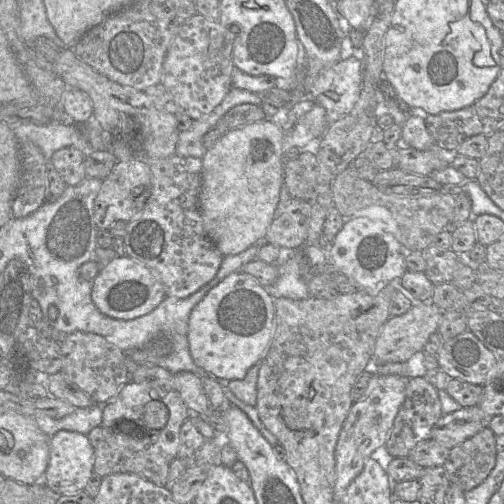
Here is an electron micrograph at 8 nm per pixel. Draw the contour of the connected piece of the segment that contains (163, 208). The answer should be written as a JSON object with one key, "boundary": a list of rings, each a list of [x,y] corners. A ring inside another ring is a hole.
{"boundary":[[[173,154],[165,158],[135,156],[145,162],[151,172],[151,194],[143,208],[129,220],[124,236],[125,255],[154,269],[162,279],[166,294],[186,298],[208,284],[216,276],[224,255],[207,234],[200,213],[201,168],[200,158]]]}

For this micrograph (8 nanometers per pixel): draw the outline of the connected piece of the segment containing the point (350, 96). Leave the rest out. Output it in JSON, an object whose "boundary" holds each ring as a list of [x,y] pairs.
{"boundary":[[[350,57],[323,69],[311,89],[312,101],[321,105],[329,123],[346,116],[357,101],[362,87],[362,62]]]}

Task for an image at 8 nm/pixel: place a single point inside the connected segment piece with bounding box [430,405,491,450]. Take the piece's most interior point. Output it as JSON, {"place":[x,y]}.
{"place":[452,429]}

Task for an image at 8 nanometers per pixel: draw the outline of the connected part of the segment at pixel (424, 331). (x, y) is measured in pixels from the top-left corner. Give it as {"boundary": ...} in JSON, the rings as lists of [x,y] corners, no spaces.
{"boundary":[[[416,301],[404,314],[389,317],[382,327],[375,343],[373,359],[377,363],[405,362],[416,352],[423,350],[429,336],[435,333],[441,323],[443,311],[431,301]]]}

